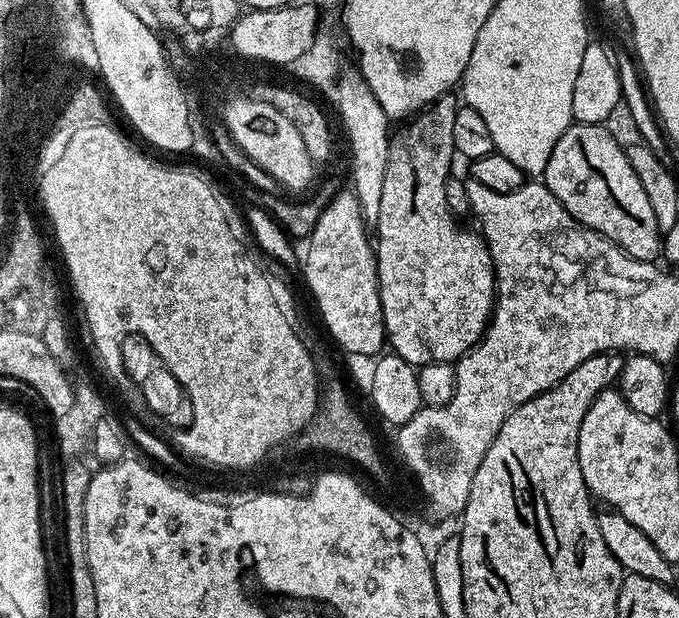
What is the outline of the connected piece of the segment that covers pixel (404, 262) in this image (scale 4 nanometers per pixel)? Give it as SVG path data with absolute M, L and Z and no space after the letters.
M452 94L439 96L424 111L411 117L397 136L395 133L389 139L382 206L374 221L376 273L386 344L395 355L414 366L434 362L451 364L466 355L484 337L496 302L496 275L490 250L479 231L467 232L456 225L457 217L446 202L444 186L453 171L454 161L452 139L454 114L458 107L458 100L454 97Z

